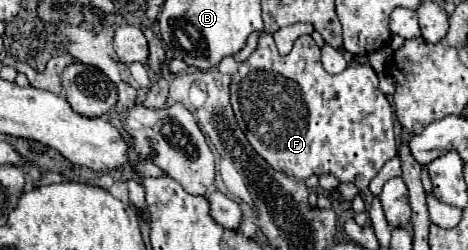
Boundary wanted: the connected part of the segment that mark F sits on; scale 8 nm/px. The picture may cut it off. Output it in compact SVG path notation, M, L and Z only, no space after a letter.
M269 33L259 37L257 49L241 63L231 81L231 105L239 127L251 147L275 169L287 175L307 179L309 175L333 175L343 183L355 183L367 191L369 181L379 173L385 161L397 155L393 133L393 107L379 91L377 73L369 65L349 65L339 75L331 75L321 65L319 47L311 35L301 35L291 53L279 55Z

